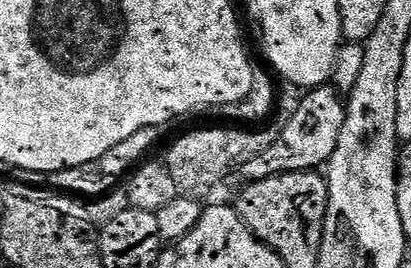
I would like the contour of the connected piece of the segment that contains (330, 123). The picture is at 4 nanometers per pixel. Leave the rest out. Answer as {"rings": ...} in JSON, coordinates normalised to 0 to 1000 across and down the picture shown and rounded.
{"rings":[[[813,321],[754,332],[730,369],[713,440],[686,478],[664,545],[645,545],[635,575],[591,612],[586,657],[594,657],[594,675],[689,657],[696,642],[762,642],[783,631],[820,549],[839,459],[842,403],[830,347]]]}

